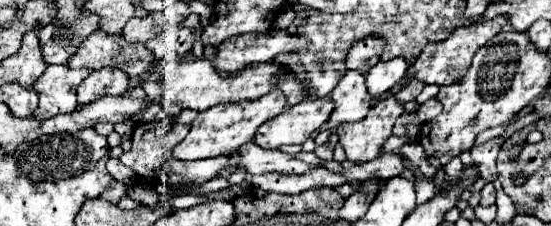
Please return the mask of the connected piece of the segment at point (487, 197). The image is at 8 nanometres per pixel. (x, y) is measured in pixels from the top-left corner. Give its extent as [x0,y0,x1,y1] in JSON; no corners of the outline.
[480,183,496,207]

